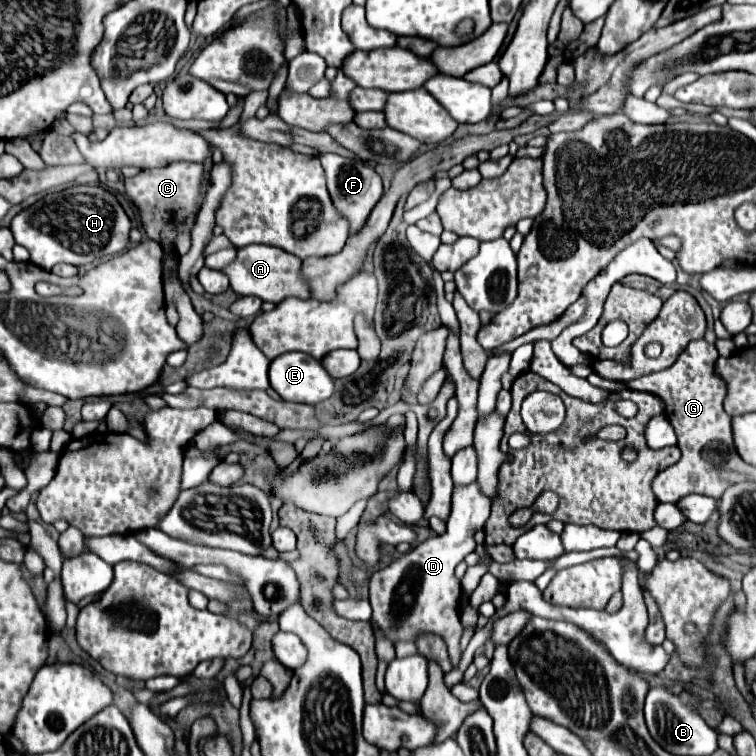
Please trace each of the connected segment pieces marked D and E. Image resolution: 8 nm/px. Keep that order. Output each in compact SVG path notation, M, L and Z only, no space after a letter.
M478 482L466 484L466 486L454 486L452 492L452 504L450 504L450 520L448 530L442 536L428 538L420 542L410 552L402 554L400 558L392 560L386 568L378 570L370 578L370 604L372 604L372 618L370 622L378 626L378 630L384 634L386 640L392 644L396 642L414 642L420 634L436 634L440 636L446 646L450 660L454 666L460 662L460 638L462 638L462 624L460 624L460 608L462 608L462 586L460 580L454 574L454 568L476 548L474 534L478 528L484 528L484 522L490 516L490 498L482 494Z
M286 352L270 362L270 386L282 400L318 404L330 398L334 380L322 364L302 352Z

